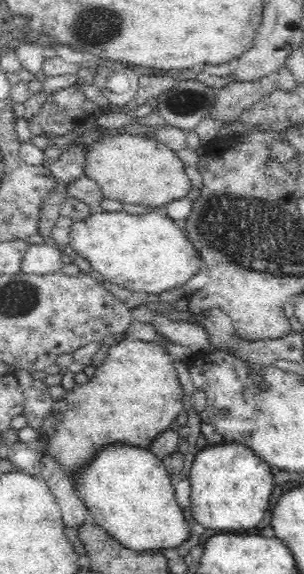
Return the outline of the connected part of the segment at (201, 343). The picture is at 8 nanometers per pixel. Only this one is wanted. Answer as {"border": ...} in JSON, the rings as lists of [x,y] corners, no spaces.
{"border":[[[163,312],[155,313],[155,316],[152,317],[152,324],[159,335],[164,335],[171,342],[179,342],[181,346],[189,347],[193,352],[216,350],[215,344],[211,342],[211,336],[203,324],[169,320],[169,316]]]}

